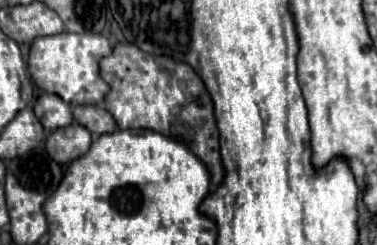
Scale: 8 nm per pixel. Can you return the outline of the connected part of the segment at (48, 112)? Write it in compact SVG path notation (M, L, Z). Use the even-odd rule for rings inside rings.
M42 94L34 104L34 112L38 120L44 124L44 128L50 132L72 124L70 106L56 94Z

